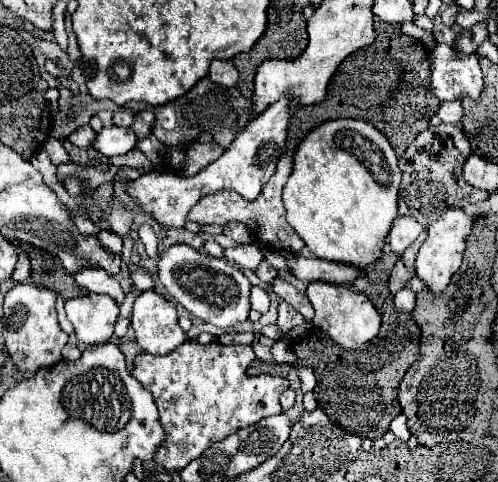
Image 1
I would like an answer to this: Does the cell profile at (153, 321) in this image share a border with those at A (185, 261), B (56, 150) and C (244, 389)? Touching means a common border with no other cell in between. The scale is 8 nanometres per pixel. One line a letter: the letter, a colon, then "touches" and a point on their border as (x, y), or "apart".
A: touches (174, 301)
B: apart
C: touches (164, 353)

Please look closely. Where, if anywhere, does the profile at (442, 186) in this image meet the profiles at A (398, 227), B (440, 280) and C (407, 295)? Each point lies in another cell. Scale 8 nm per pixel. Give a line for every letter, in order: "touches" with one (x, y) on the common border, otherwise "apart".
A: touches (414, 218)
B: touches (442, 213)
C: apart

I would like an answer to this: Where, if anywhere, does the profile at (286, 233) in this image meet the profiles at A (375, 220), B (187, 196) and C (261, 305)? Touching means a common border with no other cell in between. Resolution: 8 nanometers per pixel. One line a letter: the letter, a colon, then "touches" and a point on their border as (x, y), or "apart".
A: touches (285, 208)
B: touches (236, 191)
C: apart

